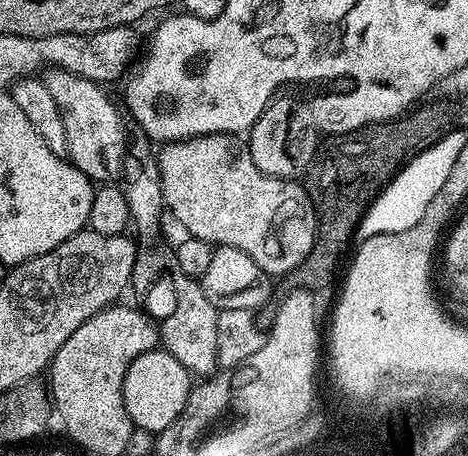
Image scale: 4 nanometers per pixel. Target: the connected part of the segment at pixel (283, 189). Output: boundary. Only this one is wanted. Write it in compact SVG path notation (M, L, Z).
M203 134L170 142L159 147L158 161L167 213L176 217L187 237L206 240L213 247L241 249L269 276L287 276L306 260L313 244L312 210L305 206L304 194L298 188L300 182L291 178L287 182L277 182L274 176L262 172L258 164L254 164L247 145L237 135Z

